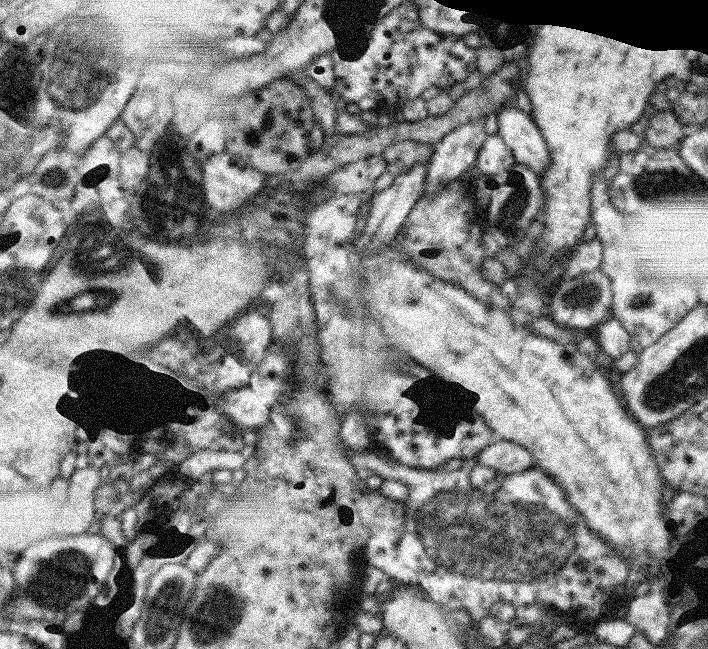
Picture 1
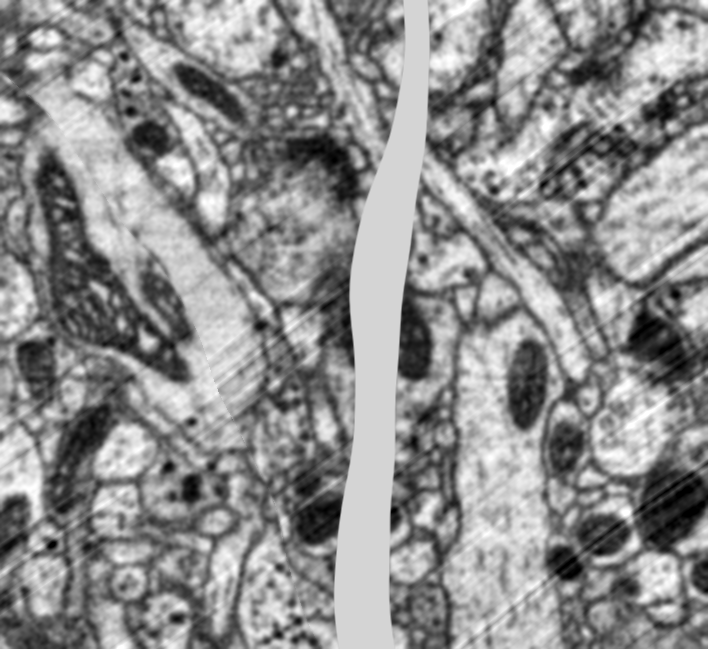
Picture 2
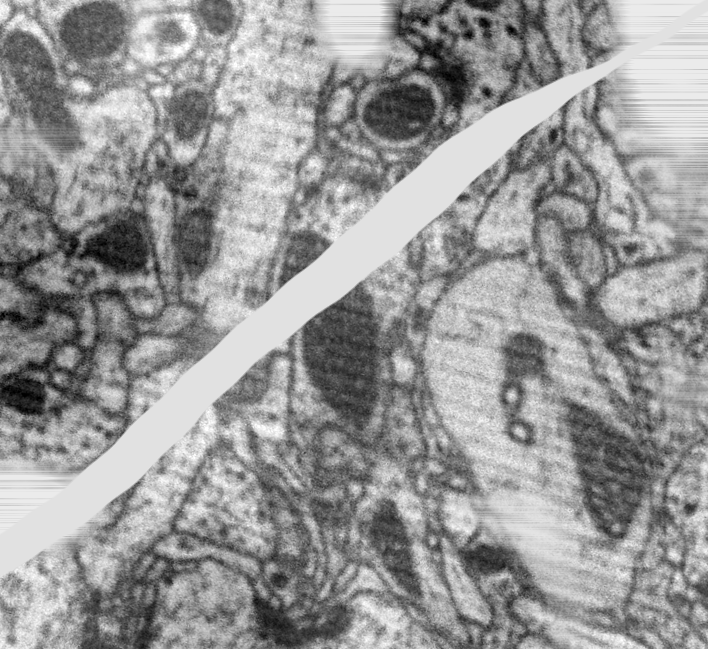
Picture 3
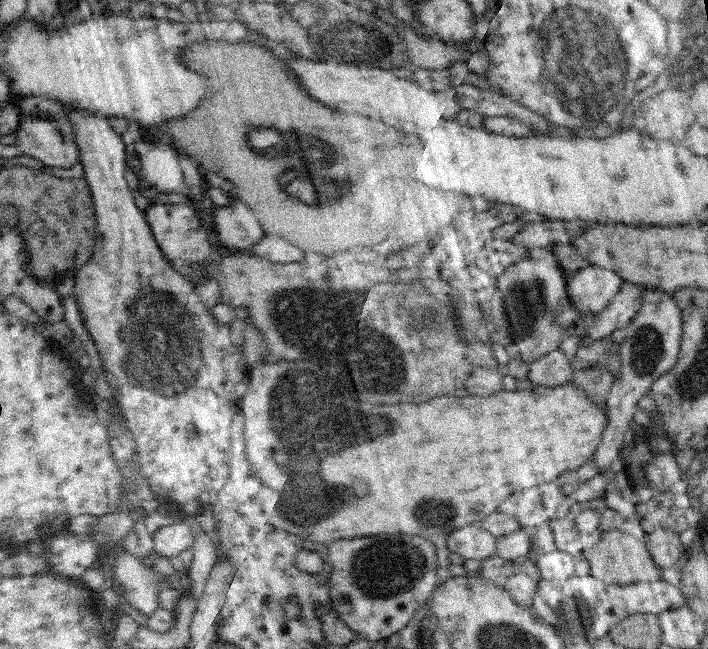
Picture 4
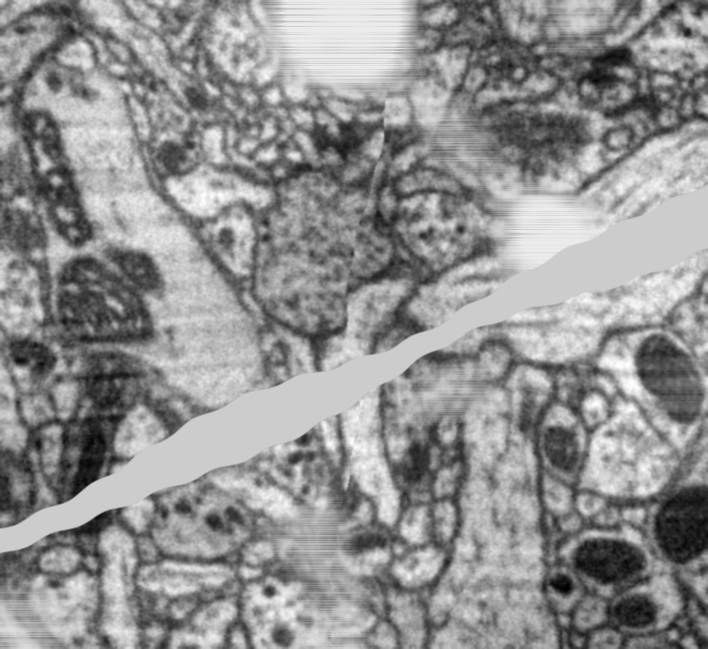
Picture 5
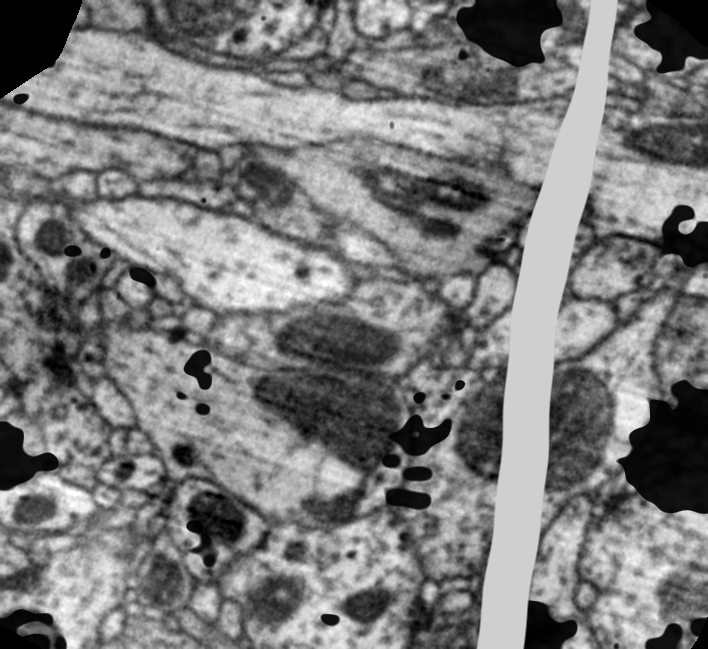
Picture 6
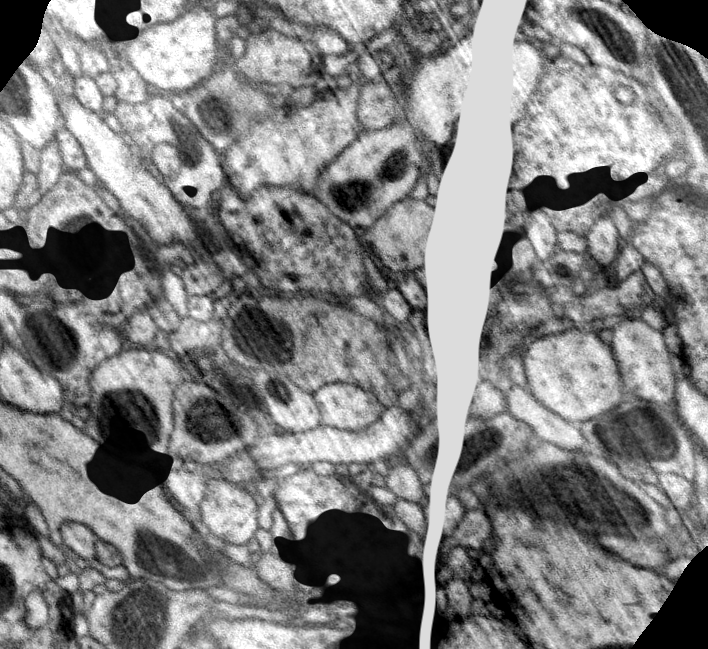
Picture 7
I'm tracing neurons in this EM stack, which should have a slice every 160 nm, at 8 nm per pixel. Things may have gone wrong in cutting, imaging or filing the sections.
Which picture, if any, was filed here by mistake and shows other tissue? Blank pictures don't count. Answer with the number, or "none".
7

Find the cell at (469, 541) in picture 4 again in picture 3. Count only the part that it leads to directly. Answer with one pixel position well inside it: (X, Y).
(159, 213)

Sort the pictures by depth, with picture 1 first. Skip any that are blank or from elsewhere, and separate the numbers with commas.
1, 5, 2, 3, 4, 6

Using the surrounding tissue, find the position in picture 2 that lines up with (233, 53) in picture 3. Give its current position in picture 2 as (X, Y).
(543, 528)

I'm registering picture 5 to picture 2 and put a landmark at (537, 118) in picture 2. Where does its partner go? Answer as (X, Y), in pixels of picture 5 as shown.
(530, 100)

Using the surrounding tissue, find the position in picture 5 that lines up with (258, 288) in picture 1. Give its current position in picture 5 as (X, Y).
(227, 329)

